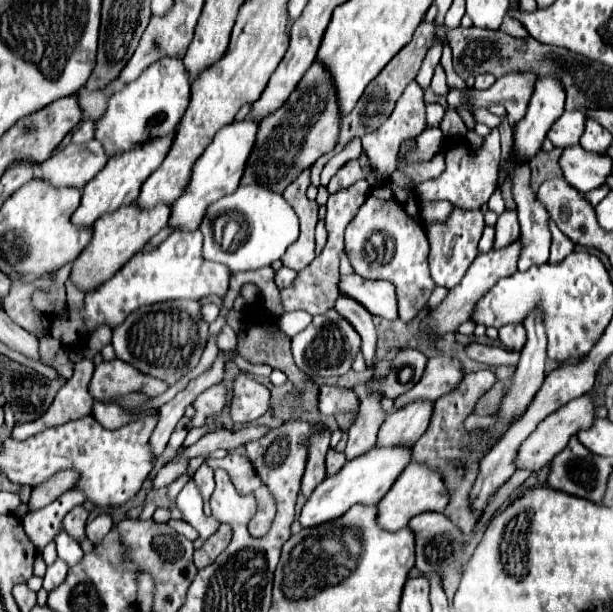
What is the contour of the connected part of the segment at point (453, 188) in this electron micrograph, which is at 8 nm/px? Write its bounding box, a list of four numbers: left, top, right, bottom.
[415,128,501,210]

